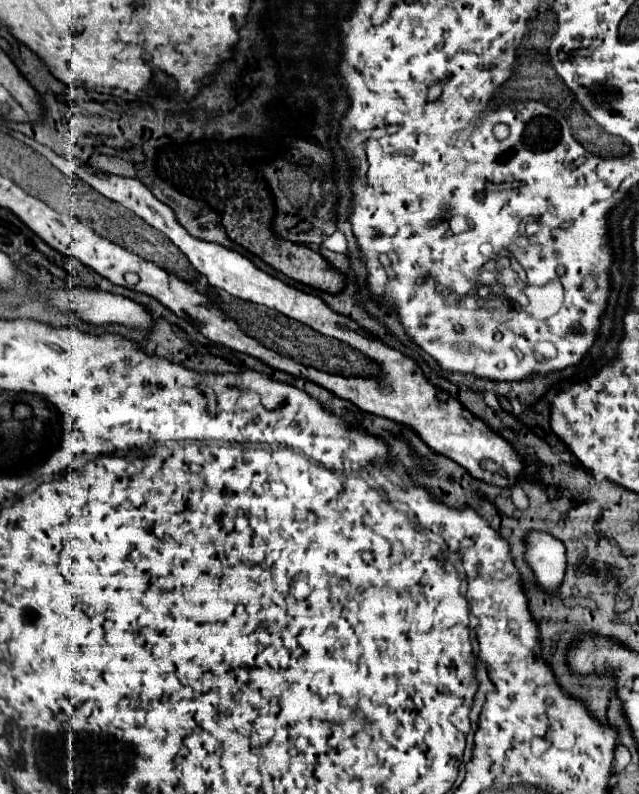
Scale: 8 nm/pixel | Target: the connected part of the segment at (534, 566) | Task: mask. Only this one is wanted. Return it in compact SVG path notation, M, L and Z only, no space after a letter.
M530 530L524 536L526 564L546 594L556 594L566 574L566 548L548 532Z

